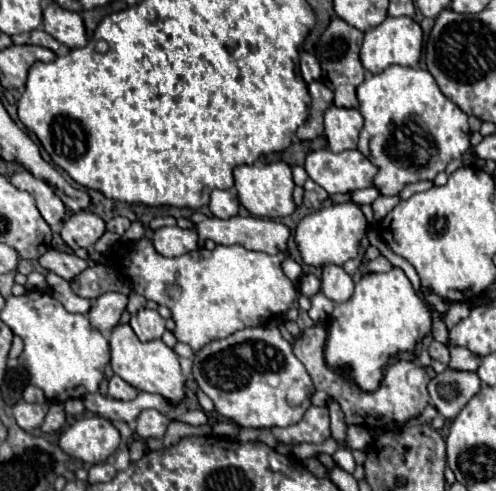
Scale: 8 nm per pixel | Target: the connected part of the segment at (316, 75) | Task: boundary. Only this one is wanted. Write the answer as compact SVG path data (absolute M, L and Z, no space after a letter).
M306 51L300 53L299 72L305 82L310 83L321 78L321 66L317 58Z

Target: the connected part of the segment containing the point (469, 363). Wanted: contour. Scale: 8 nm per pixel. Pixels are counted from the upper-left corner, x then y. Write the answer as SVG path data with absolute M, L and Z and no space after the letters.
M450 346L450 364L448 364L448 368L464 370L464 372L476 372L478 366L480 366L480 358L476 354L468 352L468 348Z

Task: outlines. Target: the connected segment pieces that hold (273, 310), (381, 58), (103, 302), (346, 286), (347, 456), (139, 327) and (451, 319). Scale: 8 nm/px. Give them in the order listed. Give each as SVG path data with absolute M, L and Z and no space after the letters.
M140 240L132 246L132 250L124 258L124 276L130 278L134 292L142 294L146 300L154 300L156 304L164 304L172 312L172 320L176 322L174 336L178 342L188 344L194 352L198 352L204 344L230 336L232 332L246 328L246 326L260 326L268 322L272 316L286 312L294 300L296 300L296 288L294 282L290 282L280 272L280 260L284 260L286 254L264 254L264 252L252 252L242 246L216 246L214 250L198 248L188 254L182 254L178 258L166 258L160 256L150 240Z
M388 16L380 26L372 28L364 34L360 60L362 60L362 66L368 72L376 74L376 72L382 72L384 68L388 68L392 64L416 66L418 60L420 60L420 54L422 54L422 28L412 18L406 18L406 16L392 18L392 16Z
M106 292L104 296L96 298L88 312L88 320L92 328L102 334L110 334L118 326L118 320L126 308L126 302L128 302L126 296L118 292Z
M328 266L322 270L322 294L336 304L344 304L350 300L354 292L354 282L350 274L346 274L340 266Z
M340 446L334 454L332 454L332 458L334 458L334 462L340 466L340 468L344 468L346 472L354 472L354 460L352 460L352 452L348 450L348 448L344 448L344 446Z
M140 308L138 312L134 312L130 318L130 326L142 342L156 340L166 330L164 318L156 310L150 310L150 308Z
M464 302L450 304L450 308L448 308L446 312L446 324L448 324L448 328L454 326L456 322L460 322L462 318L468 317L468 312L470 312L470 308L468 308L468 304L464 304Z

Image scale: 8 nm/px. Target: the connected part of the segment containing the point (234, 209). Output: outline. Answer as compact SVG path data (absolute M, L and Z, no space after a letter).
M214 190L210 194L210 212L216 216L216 218L230 218L230 216L236 216L238 214L238 196L232 192L232 190Z

